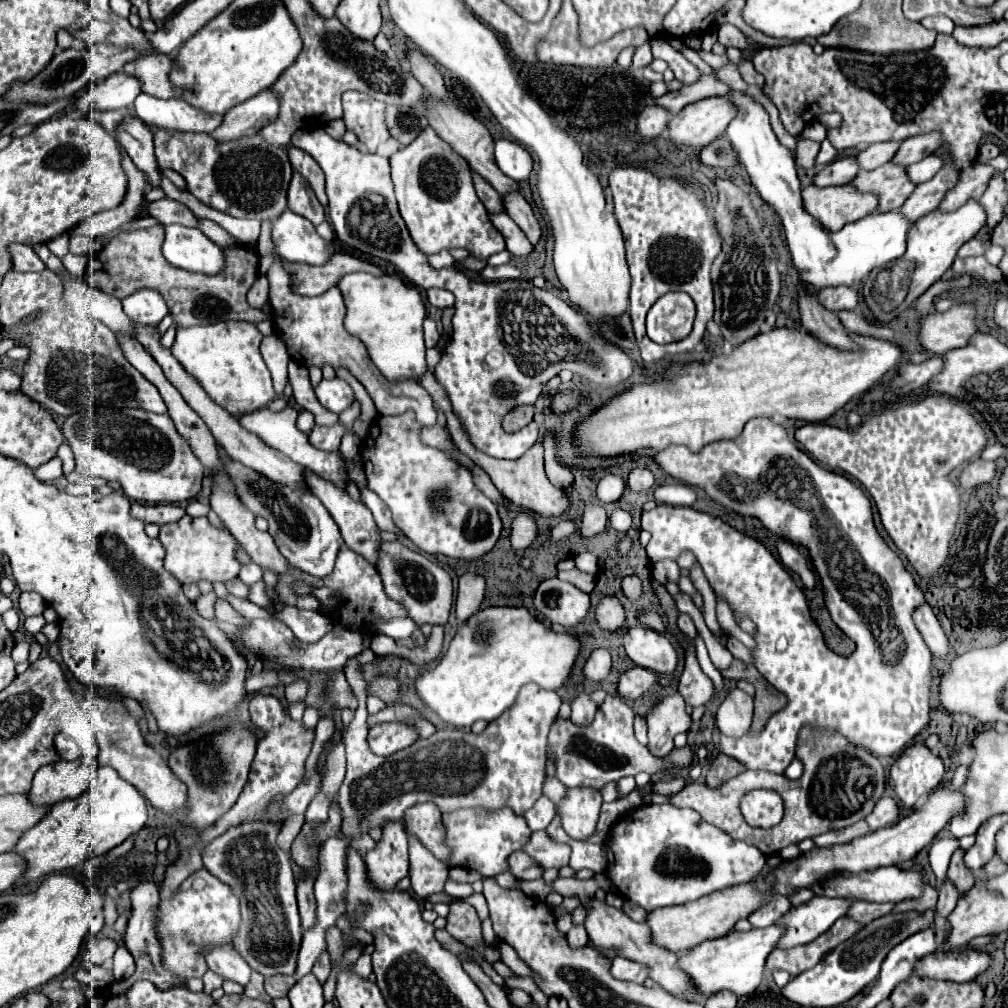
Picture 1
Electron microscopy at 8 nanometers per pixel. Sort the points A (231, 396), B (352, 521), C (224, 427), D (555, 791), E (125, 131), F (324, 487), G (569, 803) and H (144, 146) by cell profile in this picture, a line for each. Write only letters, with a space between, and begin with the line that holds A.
A
B F
C
D
E H
G

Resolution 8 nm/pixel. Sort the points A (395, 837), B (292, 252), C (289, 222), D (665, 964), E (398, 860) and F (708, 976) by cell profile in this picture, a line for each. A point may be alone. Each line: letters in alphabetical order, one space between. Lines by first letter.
A E
B C
D
F

